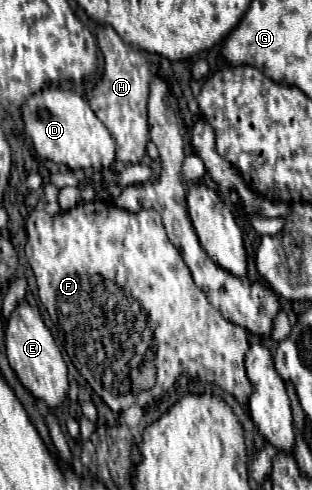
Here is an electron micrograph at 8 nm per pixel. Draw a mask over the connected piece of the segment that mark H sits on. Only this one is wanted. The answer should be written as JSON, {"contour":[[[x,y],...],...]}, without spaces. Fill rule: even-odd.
{"contour":[[[103,33],[101,39],[103,39],[101,53],[105,57],[105,69],[101,79],[87,93],[87,101],[95,111],[95,115],[105,123],[105,127],[113,135],[117,161],[133,165],[139,163],[147,153],[147,141],[149,141],[147,97],[149,97],[149,81],[153,79],[153,75],[149,71],[145,57],[135,47],[125,43],[125,51],[109,51],[111,37],[107,39],[107,33]]]}

